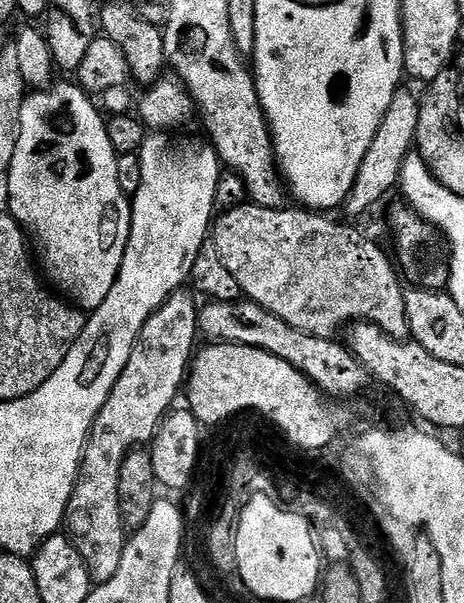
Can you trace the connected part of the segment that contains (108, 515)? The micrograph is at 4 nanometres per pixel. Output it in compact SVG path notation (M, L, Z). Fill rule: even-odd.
M177 292L171 294L159 308L146 320L138 340L134 344L134 352L130 352L130 360L126 368L122 368L122 376L114 384L106 404L98 412L88 434L88 443L84 446L84 459L80 462L80 477L74 492L70 496L66 515L66 533L71 538L74 548L82 552L82 560L86 560L86 568L90 572L93 583L99 584L110 580L114 572L118 572L118 564L122 564L122 552L126 541L126 531L121 520L121 505L118 499L118 472L122 468L122 460L130 450L151 443L160 421L173 409L176 393L181 393L186 382L186 371L194 357L198 343L198 302L191 293Z

